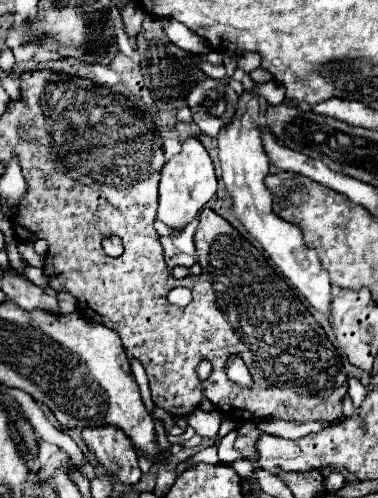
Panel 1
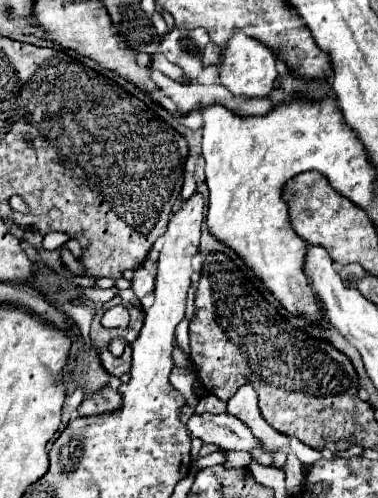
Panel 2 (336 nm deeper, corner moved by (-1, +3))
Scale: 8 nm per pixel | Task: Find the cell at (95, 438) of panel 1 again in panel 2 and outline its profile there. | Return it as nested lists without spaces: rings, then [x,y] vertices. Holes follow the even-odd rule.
[[[108,387],[102,389],[100,393],[86,397],[78,409],[80,417],[88,417],[88,415],[100,415],[100,413],[114,413],[116,409],[120,409],[122,405],[122,397],[116,391],[110,391]]]

